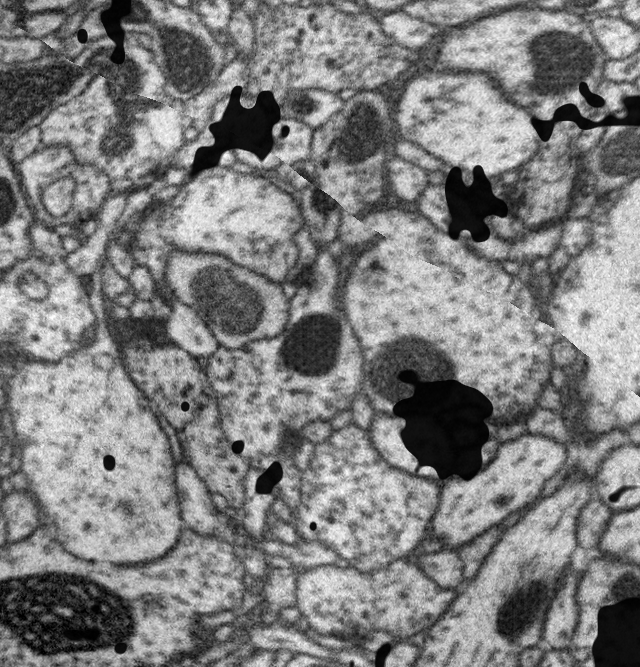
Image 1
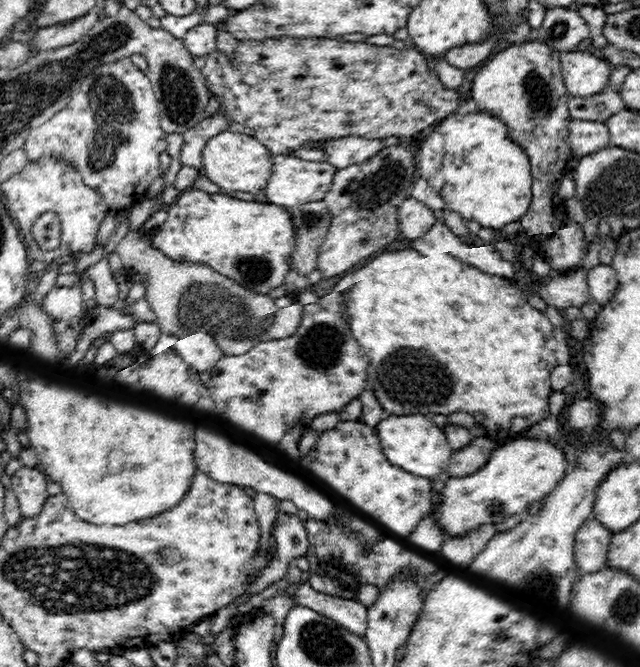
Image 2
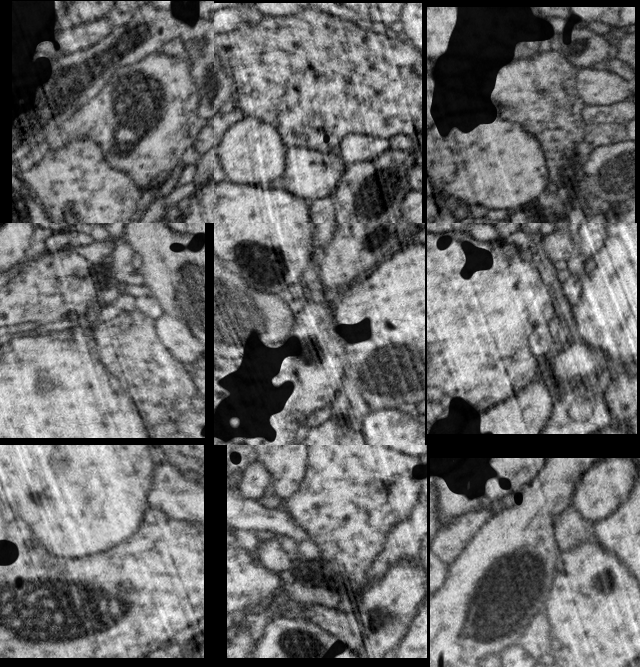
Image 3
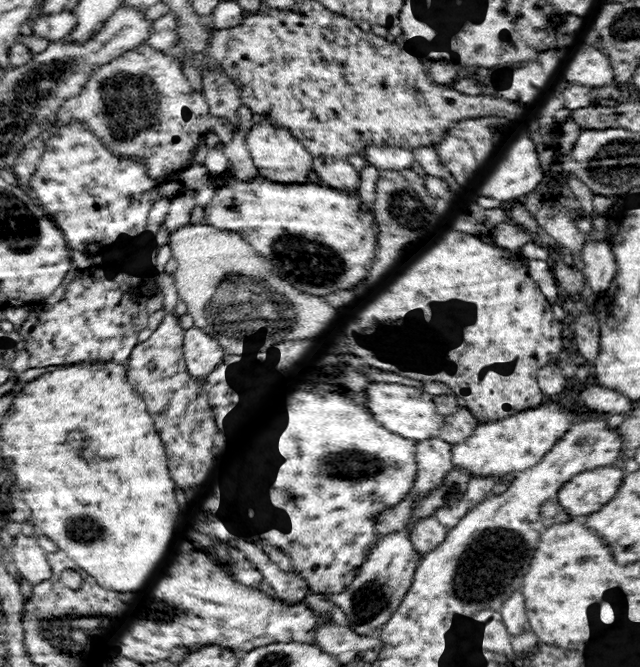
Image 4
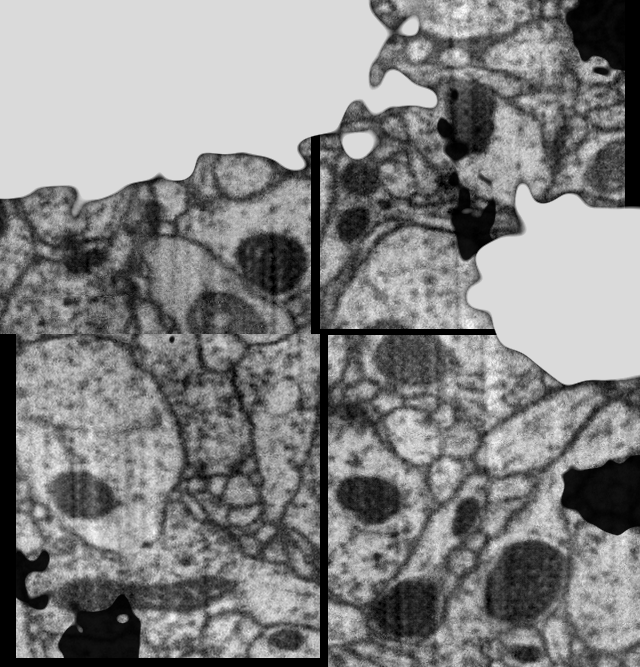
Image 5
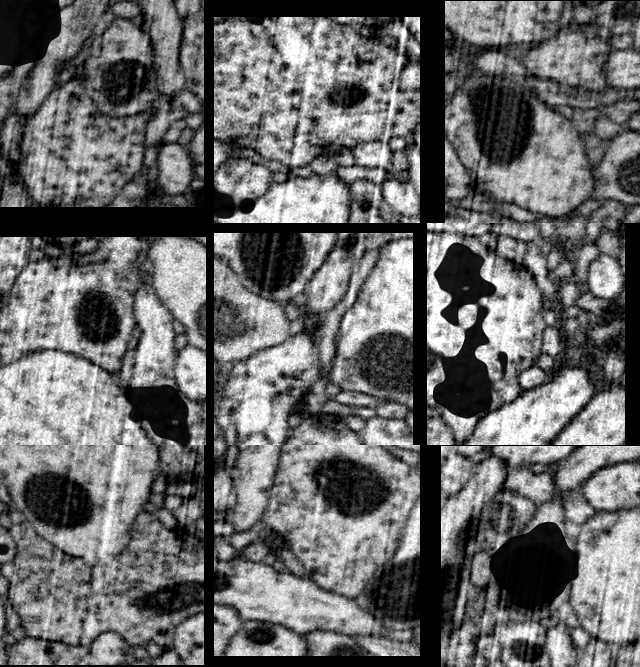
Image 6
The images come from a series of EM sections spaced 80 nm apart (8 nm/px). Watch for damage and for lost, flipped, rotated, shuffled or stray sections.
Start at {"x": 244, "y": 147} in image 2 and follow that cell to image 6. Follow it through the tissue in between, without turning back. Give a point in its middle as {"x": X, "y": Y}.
{"x": 238, "y": 183}

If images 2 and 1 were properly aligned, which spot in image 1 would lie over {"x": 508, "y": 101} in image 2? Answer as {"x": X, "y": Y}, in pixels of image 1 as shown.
{"x": 515, "y": 60}

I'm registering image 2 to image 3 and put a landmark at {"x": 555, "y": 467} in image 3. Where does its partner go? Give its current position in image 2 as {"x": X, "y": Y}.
{"x": 574, "y": 479}

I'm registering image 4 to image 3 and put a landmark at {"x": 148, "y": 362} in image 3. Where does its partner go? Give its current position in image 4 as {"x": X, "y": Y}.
{"x": 167, "y": 380}

